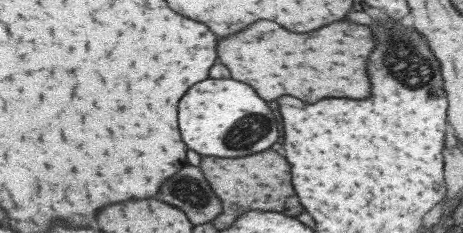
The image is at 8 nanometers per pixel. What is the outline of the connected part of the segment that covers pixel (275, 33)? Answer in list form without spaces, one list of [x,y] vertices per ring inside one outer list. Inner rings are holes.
[[[262,20],[244,32],[220,42],[220,60],[232,70],[234,80],[252,84],[272,102],[280,96],[298,96],[304,102],[316,104],[322,98],[358,98],[372,96],[368,60],[374,50],[370,26],[352,22],[336,22],[310,34],[296,34],[284,26]]]

